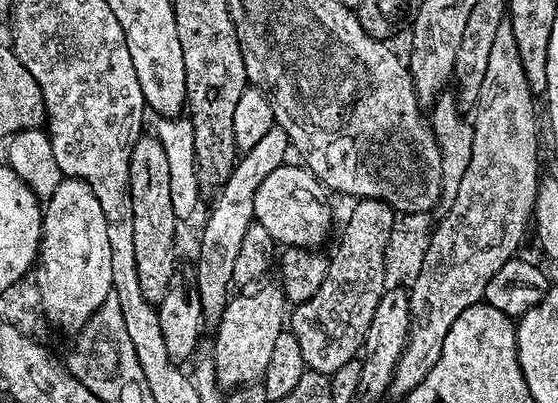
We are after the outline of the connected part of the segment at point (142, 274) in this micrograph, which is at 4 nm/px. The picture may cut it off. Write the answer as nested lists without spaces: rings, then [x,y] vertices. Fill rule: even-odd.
[[[144,134],[133,146],[133,154],[129,162],[129,190],[133,202],[133,250],[137,253],[137,283],[141,286],[141,294],[153,306],[158,306],[172,287],[171,278],[175,274],[175,226],[172,195],[170,194],[169,163],[166,148],[158,138]]]

